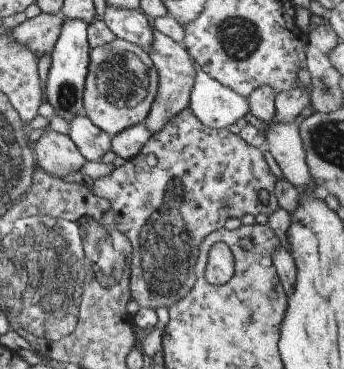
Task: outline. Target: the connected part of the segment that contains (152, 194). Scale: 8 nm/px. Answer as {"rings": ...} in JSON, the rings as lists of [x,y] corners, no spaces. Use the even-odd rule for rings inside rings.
{"rings":[[[188,108],[181,110],[178,114],[175,114],[169,121],[165,123],[164,128],[161,128],[157,133],[154,133],[150,140],[146,141],[146,144],[142,146],[140,152],[129,158],[124,165],[117,168],[113,168],[106,176],[93,179],[93,186],[91,193],[97,197],[105,198],[111,206],[114,215],[115,227],[128,239],[131,244],[131,255],[129,258],[129,292],[131,294],[131,300],[134,300],[138,304],[139,308],[152,309],[153,311],[160,306],[168,308],[174,303],[177,303],[181,298],[184,298],[185,294],[192,288],[195,282],[195,262],[198,256],[199,244],[202,239],[210,234],[212,231],[221,229],[224,226],[224,222],[228,218],[241,218],[244,214],[257,214],[264,213],[267,217],[279,207],[275,197],[275,177],[270,173],[268,165],[262,157],[262,148],[256,148],[255,146],[245,143],[238,134],[230,133],[227,129],[211,129],[202,126],[200,122],[193,117],[192,111]],[[147,154],[152,154],[156,157],[156,164],[150,167],[144,161],[144,157]],[[259,190],[266,190],[268,193],[268,202],[266,204],[260,204],[256,199],[256,193]]]}

